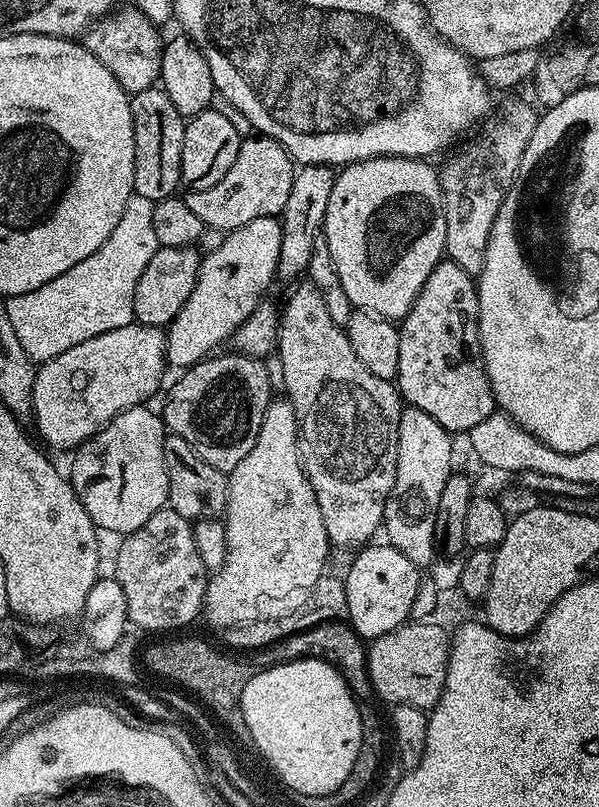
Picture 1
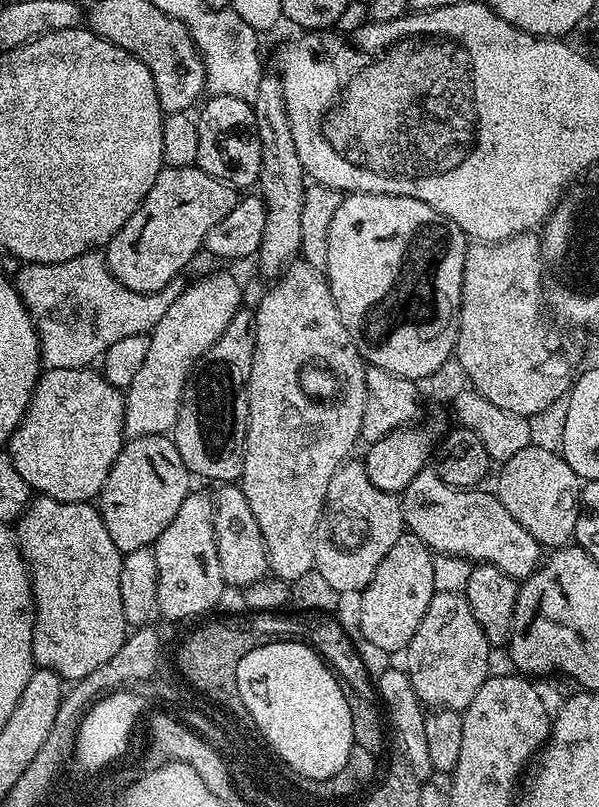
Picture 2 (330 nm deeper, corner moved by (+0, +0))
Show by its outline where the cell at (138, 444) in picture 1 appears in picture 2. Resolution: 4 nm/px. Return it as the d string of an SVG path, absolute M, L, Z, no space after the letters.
M167 435L133 436L125 443L98 497L100 517L121 554L156 543L158 534L170 526L178 506L188 497L188 480L186 462Z

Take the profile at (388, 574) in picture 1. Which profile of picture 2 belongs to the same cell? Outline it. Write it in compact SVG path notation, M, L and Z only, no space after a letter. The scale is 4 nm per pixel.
M410 531L390 546L386 558L378 562L378 570L374 570L374 578L359 593L360 600L360 632L380 652L403 653L414 638L422 618L435 594L434 586L434 553Z

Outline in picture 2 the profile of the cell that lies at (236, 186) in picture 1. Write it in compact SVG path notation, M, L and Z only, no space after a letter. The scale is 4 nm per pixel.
M198 166L159 169L138 210L130 214L122 230L108 241L108 269L122 286L135 292L162 290L162 286L185 271L183 268L195 258L196 251L203 249L206 234L234 210L237 199L237 189L206 174Z

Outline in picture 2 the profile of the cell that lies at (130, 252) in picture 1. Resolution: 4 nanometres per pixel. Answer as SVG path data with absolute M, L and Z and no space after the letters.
M85 250L80 256L69 256L66 262L21 263L14 283L36 327L43 367L70 370L95 365L114 342L130 338L130 334L151 333L184 292L184 279L183 275L175 276L157 292L135 292L114 278L99 251Z

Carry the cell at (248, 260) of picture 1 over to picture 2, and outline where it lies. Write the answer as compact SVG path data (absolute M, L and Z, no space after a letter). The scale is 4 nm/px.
M212 272L185 287L184 292L166 310L166 315L150 333L150 350L142 370L124 392L124 434L133 436L163 436L176 427L180 399L197 362L222 338L230 318L242 307L240 284L228 272Z

